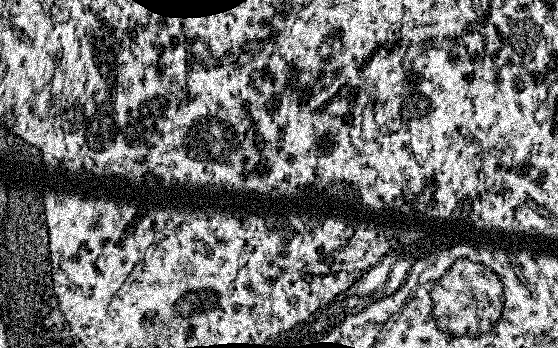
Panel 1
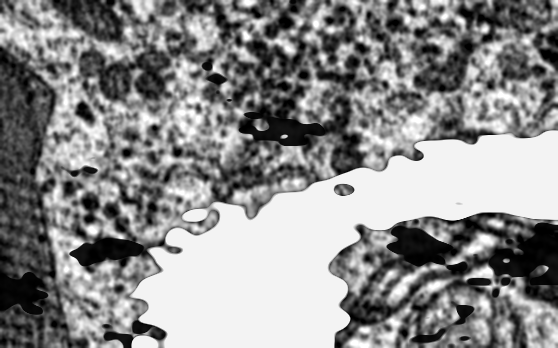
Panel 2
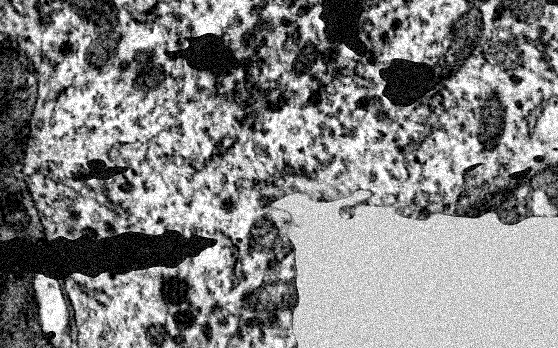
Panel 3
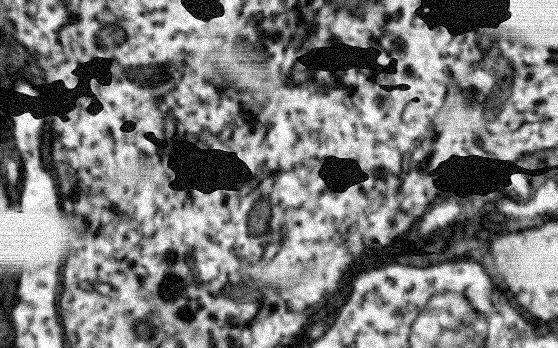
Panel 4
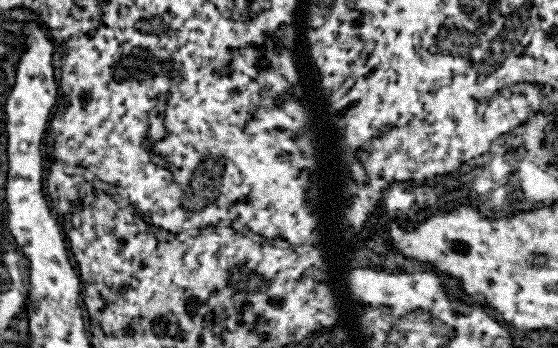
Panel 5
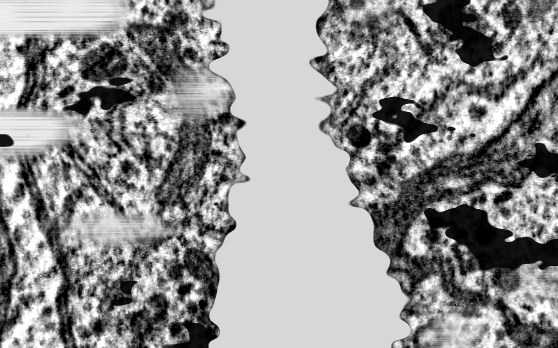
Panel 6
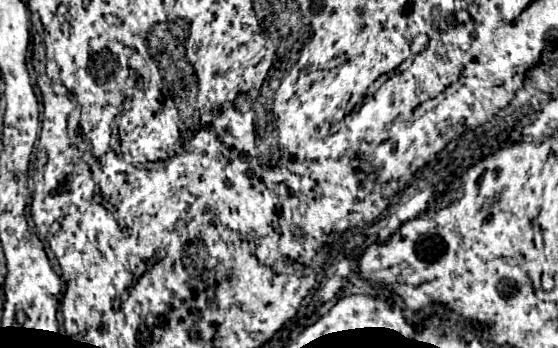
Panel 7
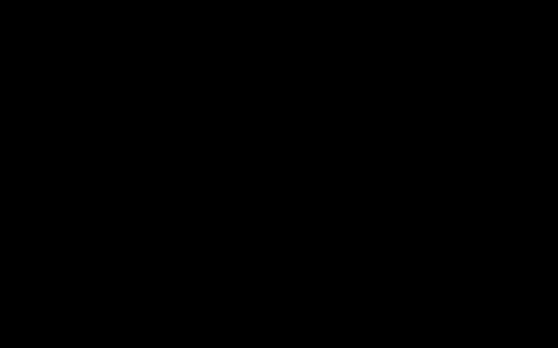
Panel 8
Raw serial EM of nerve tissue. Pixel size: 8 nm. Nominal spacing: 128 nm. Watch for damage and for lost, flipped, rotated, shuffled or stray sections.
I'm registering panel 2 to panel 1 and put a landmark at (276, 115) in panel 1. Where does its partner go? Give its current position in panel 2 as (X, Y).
(285, 85)

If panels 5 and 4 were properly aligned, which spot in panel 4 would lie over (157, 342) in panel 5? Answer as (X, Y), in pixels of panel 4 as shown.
(138, 341)

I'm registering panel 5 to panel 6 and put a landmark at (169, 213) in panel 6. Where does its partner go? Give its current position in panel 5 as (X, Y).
(198, 215)

